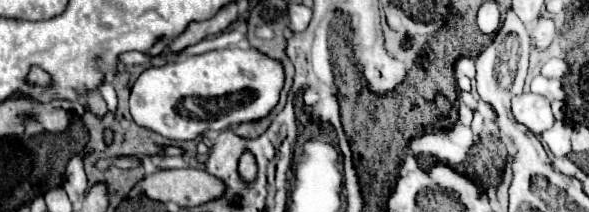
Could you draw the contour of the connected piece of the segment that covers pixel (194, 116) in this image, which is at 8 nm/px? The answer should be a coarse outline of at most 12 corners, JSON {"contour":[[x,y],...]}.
{"contour":[[253,47],[147,69],[137,125],[173,141],[265,119],[285,71]]}

